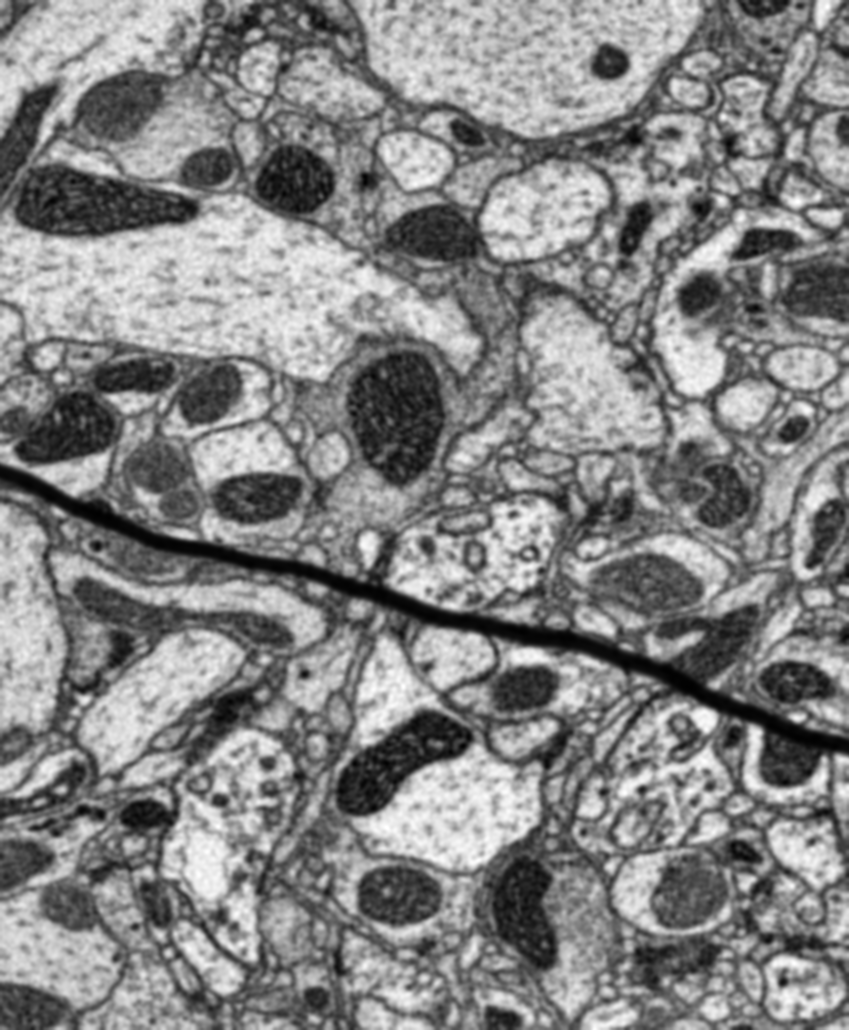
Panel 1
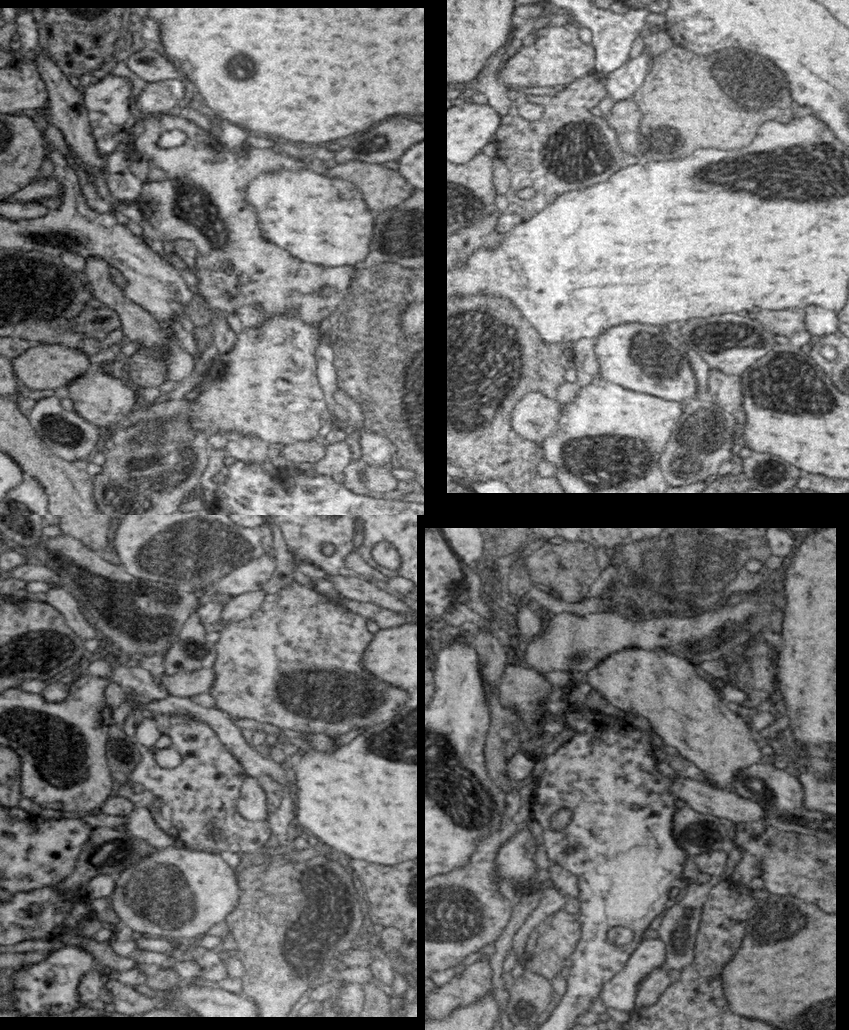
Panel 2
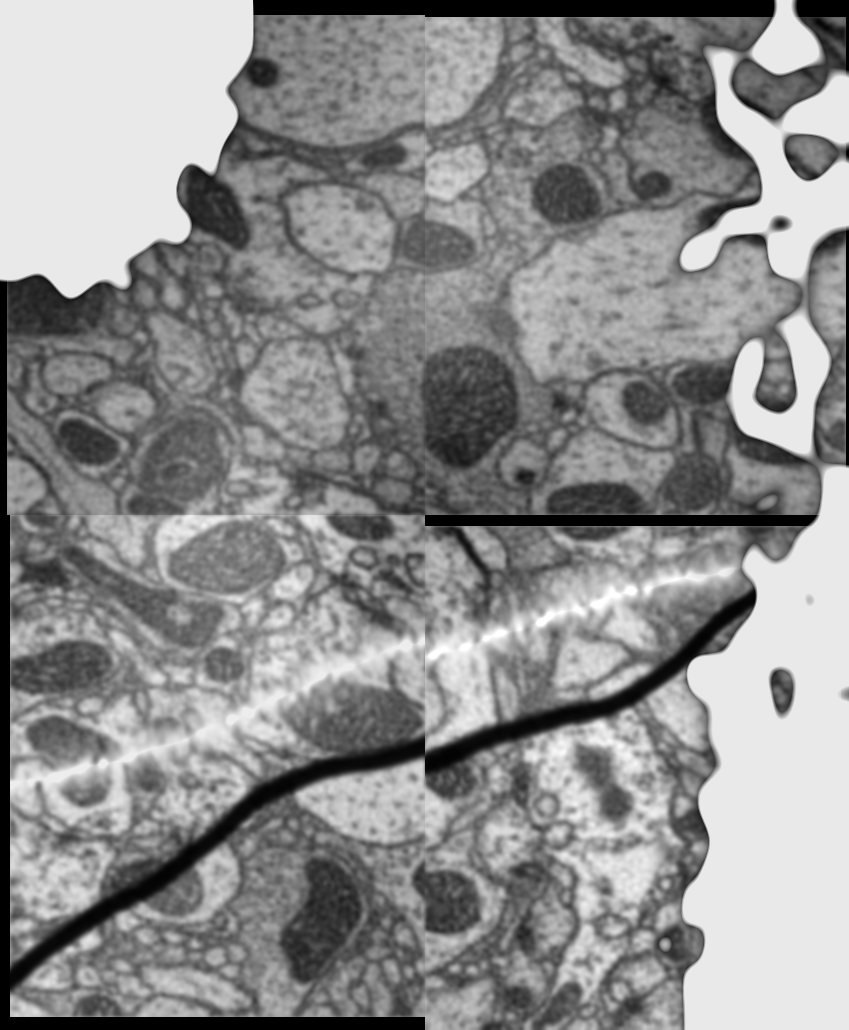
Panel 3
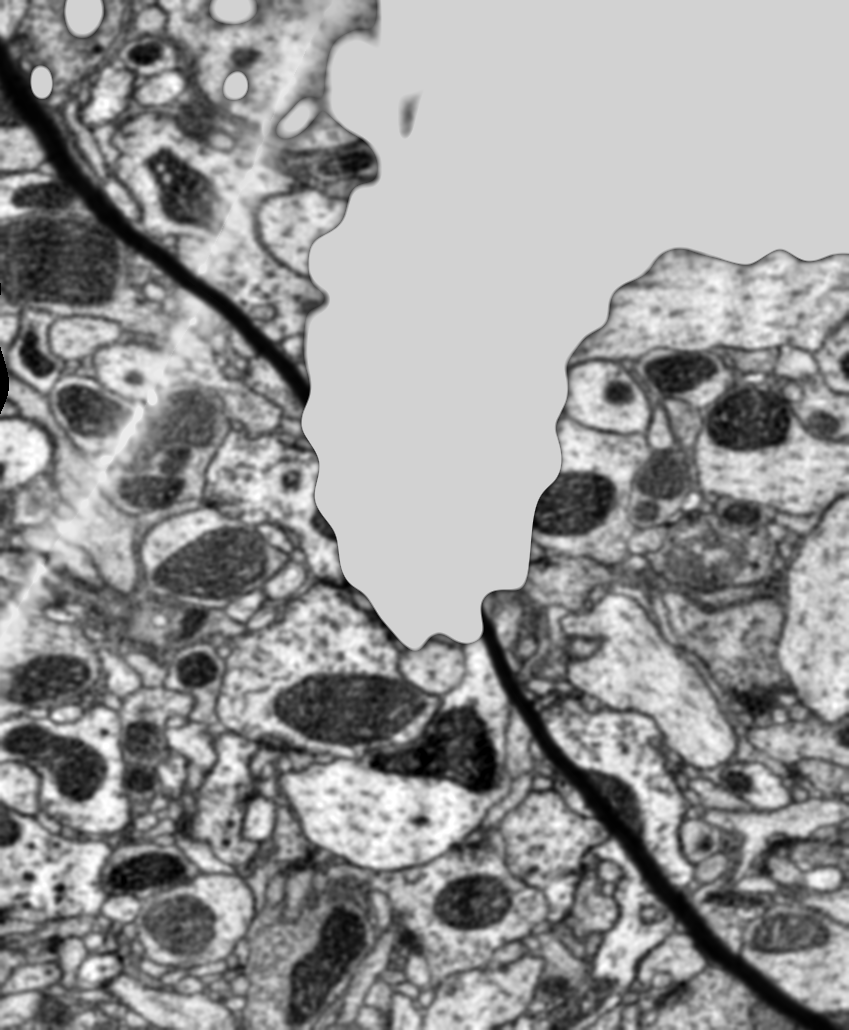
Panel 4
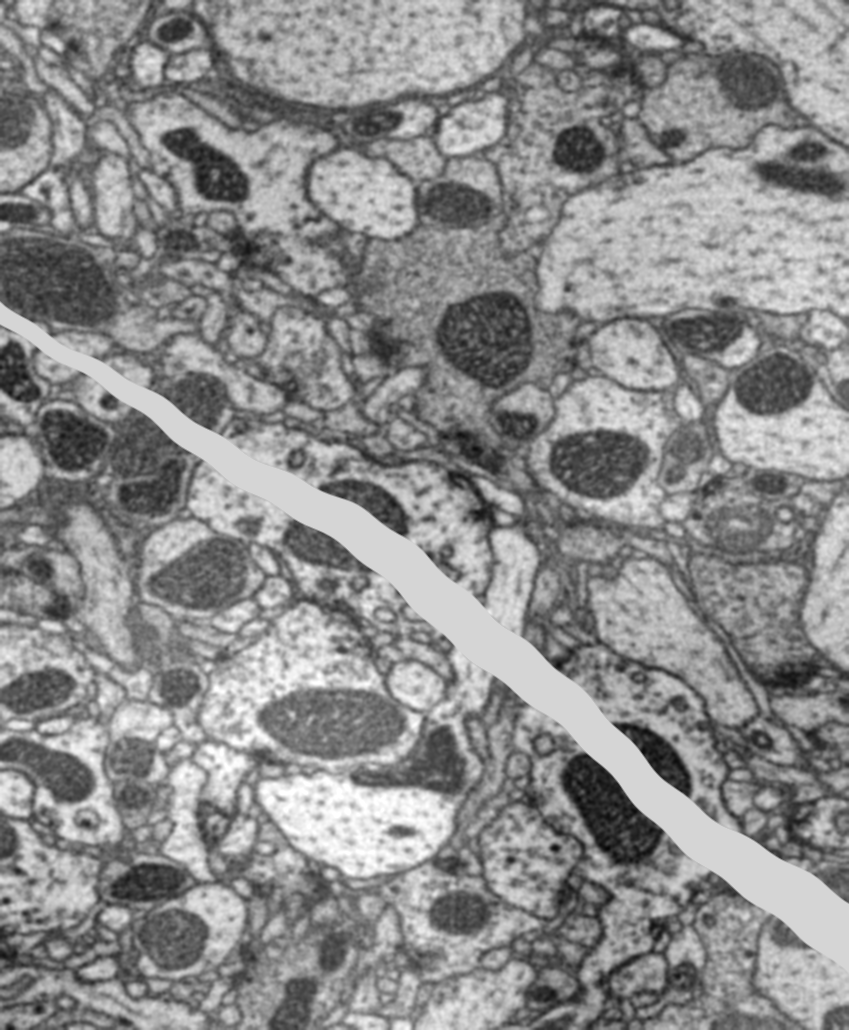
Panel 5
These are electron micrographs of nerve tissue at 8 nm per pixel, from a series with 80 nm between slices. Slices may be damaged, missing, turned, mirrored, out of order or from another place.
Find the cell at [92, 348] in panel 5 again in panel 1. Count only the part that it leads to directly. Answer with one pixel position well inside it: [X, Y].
[802, 368]

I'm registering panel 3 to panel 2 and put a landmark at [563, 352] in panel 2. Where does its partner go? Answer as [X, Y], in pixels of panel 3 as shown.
[552, 401]

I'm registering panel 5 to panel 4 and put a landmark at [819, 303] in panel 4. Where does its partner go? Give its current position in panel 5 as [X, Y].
[845, 267]

